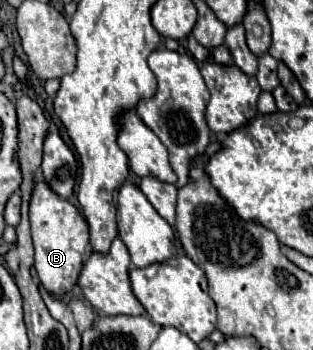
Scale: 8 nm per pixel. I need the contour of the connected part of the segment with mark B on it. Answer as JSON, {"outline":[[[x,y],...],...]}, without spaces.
{"outline":[[[38,181],[30,199],[30,223],[32,223],[32,241],[36,251],[36,271],[44,289],[52,295],[64,295],[74,289],[78,275],[84,267],[88,253],[88,225],[84,215],[68,201],[60,199],[50,191],[44,181]]]}

